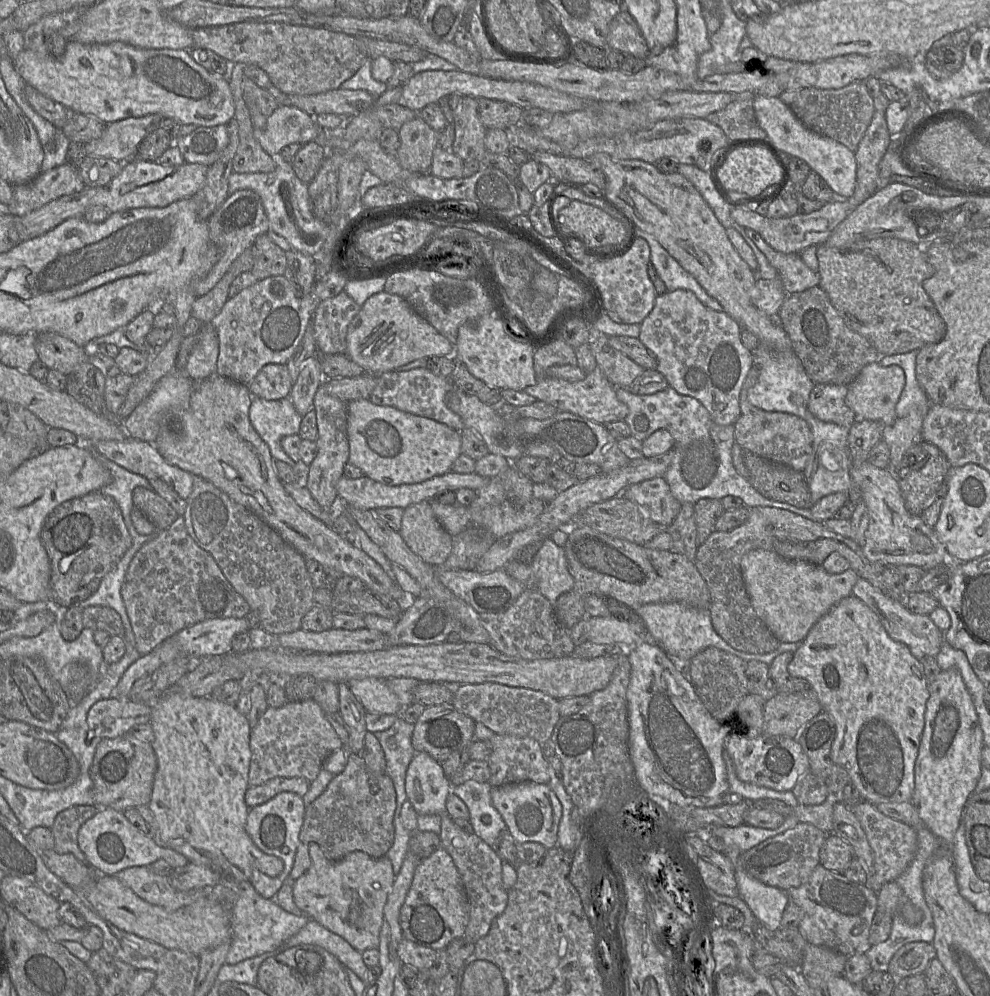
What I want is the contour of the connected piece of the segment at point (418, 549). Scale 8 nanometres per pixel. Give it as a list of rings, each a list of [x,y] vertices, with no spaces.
[[[428,500],[405,509],[400,534],[412,552],[433,567],[444,563],[452,551],[452,536],[439,523]]]

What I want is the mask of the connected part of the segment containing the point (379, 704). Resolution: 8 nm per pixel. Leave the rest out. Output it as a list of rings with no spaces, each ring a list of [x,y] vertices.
[[[379,678],[353,679],[347,685],[366,712],[399,714],[403,707],[397,696],[388,687],[386,680]]]

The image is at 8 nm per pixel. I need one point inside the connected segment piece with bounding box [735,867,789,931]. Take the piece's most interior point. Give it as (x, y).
(767, 903)

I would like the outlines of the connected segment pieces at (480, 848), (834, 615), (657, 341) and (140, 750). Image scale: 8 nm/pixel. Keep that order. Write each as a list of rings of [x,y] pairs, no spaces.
[[[446,812],[441,816],[441,846],[450,854],[461,876],[469,903],[469,922],[464,940],[475,944],[484,937],[495,918],[506,908],[508,891],[502,881],[502,858],[475,833],[467,833],[454,824]]]
[[[851,594],[811,627],[787,669],[791,676],[809,683],[823,711],[833,719],[836,735],[831,759],[846,769],[862,800],[873,805],[909,802],[914,792],[914,766],[930,696],[923,666],[909,648],[891,638],[877,614]]]
[[[677,289],[674,291],[666,291],[659,294],[655,298],[652,310],[640,323],[640,333],[638,339],[645,345],[645,347],[652,352],[657,359],[656,370],[662,373],[666,378],[668,385],[671,386],[676,392],[684,396],[690,396],[697,399],[707,409],[711,419],[718,425],[734,425],[740,416],[740,392],[743,383],[754,365],[753,354],[741,342],[740,331],[741,325],[725,311],[715,311],[706,307],[693,292],[685,289]]]
[[[130,733],[115,739],[102,739],[96,747],[89,775],[92,780],[92,798],[98,808],[112,808],[124,812],[130,808],[148,805],[157,770],[157,757],[152,745],[136,739]]]

